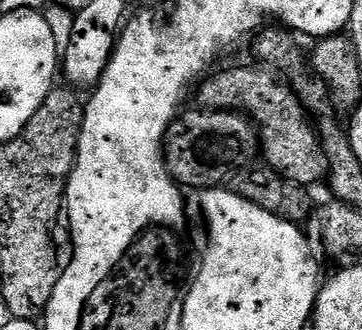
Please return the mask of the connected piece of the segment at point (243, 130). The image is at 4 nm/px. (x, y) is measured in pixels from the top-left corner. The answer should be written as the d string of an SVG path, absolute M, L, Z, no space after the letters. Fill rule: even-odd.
M214 108L200 110L201 112L182 111L177 119L165 131L165 165L169 174L182 189L197 188L208 190L220 188L226 182L232 181L233 175L242 168L248 168L254 163L253 155L259 152L259 132L248 115L239 112L220 112Z

